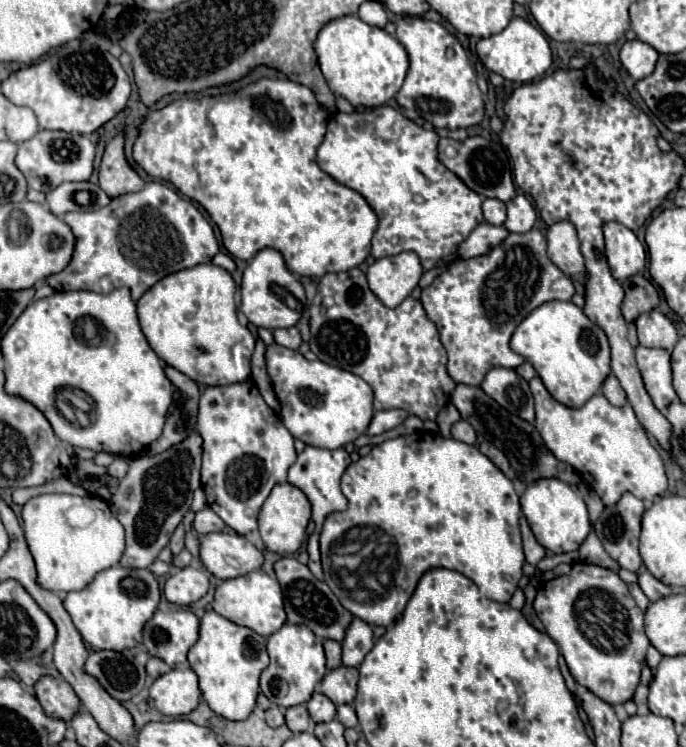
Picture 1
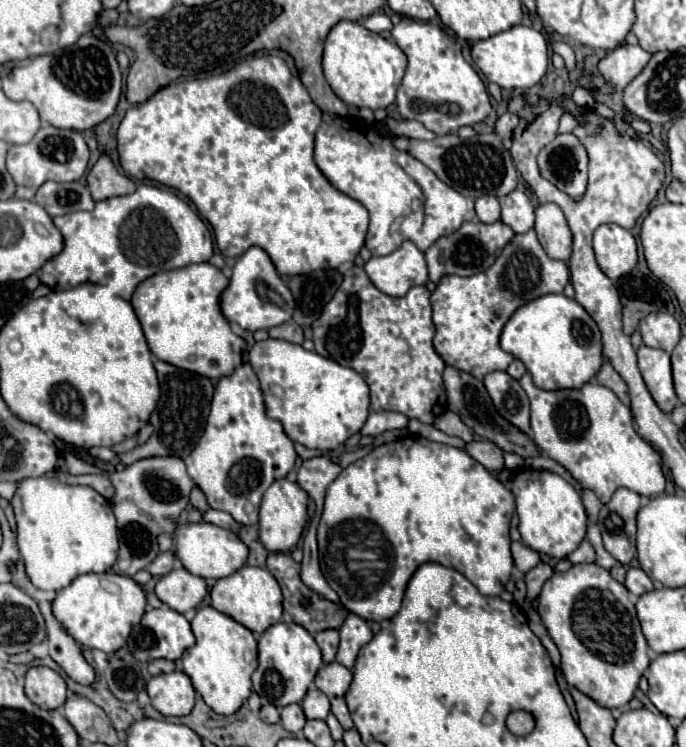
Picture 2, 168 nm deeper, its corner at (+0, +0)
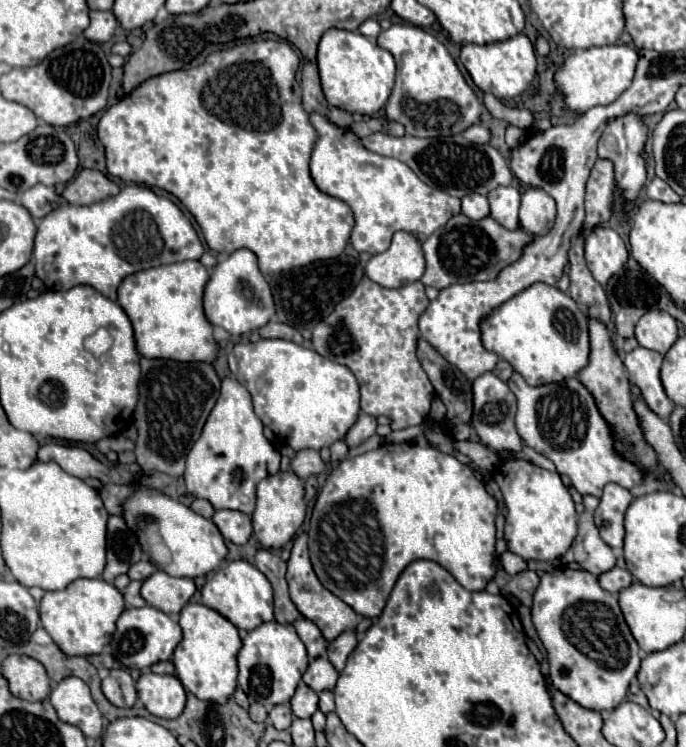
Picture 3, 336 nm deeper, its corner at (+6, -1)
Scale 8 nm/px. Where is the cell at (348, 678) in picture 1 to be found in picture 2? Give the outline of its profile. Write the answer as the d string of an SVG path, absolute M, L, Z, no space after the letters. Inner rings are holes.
M331 662L331 664L325 664L319 668L317 676L315 676L315 686L329 698L335 698L335 696L343 696L349 688L353 680L353 674L351 670L347 670L345 666L337 664L337 662Z

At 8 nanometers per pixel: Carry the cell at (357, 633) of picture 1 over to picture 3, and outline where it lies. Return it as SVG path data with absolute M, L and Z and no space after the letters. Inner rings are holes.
M343 631L337 639L333 639L333 641L329 643L329 647L327 647L327 657L329 657L329 661L333 663L333 667L335 667L337 671L341 671L341 669L345 667L347 657L349 657L351 651L355 649L355 645L357 645L357 635L355 635L355 631Z

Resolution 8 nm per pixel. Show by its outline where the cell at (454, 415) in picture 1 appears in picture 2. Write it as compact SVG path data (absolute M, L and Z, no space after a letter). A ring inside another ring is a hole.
M485 439L474 440L471 444L467 444L467 452L487 470L495 472L503 470L503 450L497 448L493 442Z

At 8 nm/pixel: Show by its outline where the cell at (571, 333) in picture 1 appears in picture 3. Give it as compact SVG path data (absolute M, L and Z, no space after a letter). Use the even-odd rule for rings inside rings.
M535 283L497 307L481 323L483 347L509 361L529 385L547 385L575 377L589 357L589 317L557 287Z

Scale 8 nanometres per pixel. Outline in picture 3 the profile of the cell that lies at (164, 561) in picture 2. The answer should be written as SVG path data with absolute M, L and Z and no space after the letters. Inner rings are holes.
M145 555L139 563L135 563L135 565L129 569L129 573L127 573L127 575L129 575L131 579L145 581L153 571L155 571L155 565L153 565L153 563L151 563L151 559Z

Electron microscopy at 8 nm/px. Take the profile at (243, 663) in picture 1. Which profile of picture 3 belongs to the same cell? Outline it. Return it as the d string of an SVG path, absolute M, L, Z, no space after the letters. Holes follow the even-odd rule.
M187 603L181 609L179 625L183 629L183 641L177 645L173 655L175 675L183 687L201 701L215 701L217 705L223 705L223 701L227 701L237 689L237 655L243 645L237 627L203 603Z

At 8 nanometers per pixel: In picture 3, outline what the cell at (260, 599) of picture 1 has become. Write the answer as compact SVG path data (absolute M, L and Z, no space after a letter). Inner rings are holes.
M229 561L223 563L211 579L201 589L201 601L203 605L215 609L223 617L227 617L237 629L253 631L261 623L267 623L273 619L273 589L271 583L259 569L249 561Z

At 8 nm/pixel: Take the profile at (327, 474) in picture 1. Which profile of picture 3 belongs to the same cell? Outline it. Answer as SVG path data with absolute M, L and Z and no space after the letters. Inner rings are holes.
M301 533L293 543L291 559L287 561L287 583L289 583L291 599L297 605L297 609L303 613L305 619L313 621L323 631L327 641L333 641L339 633L343 633L347 629L355 629L357 613L349 605L339 601L339 597L335 597L333 593L327 593L327 589L323 589L323 585L317 579L313 567L311 567L311 561L309 561L307 533Z

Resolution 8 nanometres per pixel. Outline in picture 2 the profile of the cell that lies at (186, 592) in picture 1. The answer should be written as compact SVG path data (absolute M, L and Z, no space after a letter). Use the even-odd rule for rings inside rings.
M177 566L159 578L155 584L155 594L163 604L183 614L191 608L197 608L197 604L205 598L207 584L201 576L195 576L183 566Z

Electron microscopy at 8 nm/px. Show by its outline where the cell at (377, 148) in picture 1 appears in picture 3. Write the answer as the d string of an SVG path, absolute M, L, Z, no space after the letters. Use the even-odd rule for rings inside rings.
M319 113L311 115L311 125L319 135L311 153L311 177L323 193L345 201L353 209L355 227L351 245L357 251L371 255L385 251L395 231L407 231L423 243L449 217L461 213L457 197L429 187L405 163L371 153L351 129L337 127Z

